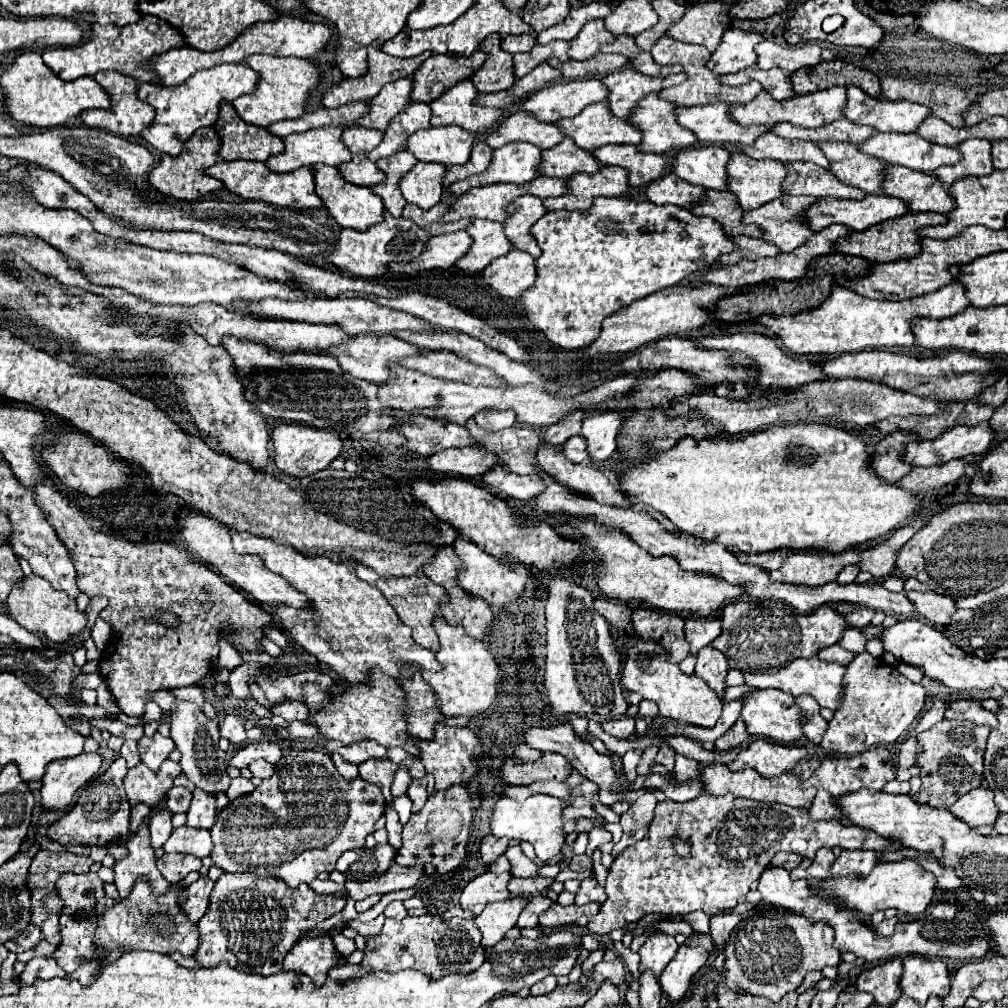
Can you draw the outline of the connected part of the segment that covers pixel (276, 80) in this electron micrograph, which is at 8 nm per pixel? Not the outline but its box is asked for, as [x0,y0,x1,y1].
[232,54,320,126]

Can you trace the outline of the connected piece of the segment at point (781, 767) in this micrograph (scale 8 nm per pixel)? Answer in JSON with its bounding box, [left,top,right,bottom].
[728,740,806,778]

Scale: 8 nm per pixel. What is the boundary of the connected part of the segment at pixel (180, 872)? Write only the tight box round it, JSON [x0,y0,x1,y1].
[158,854,202,884]

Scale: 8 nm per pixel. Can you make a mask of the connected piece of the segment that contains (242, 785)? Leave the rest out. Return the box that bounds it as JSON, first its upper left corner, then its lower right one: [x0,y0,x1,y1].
[226,776,254,800]

